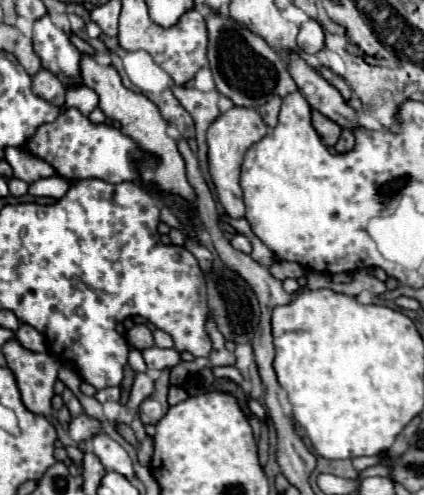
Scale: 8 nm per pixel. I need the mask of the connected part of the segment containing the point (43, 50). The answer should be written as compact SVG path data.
M42 16L40 20L34 22L32 44L34 52L38 52L42 68L52 72L64 84L64 88L82 86L80 76L82 54L74 48L70 36L52 24L50 16Z

